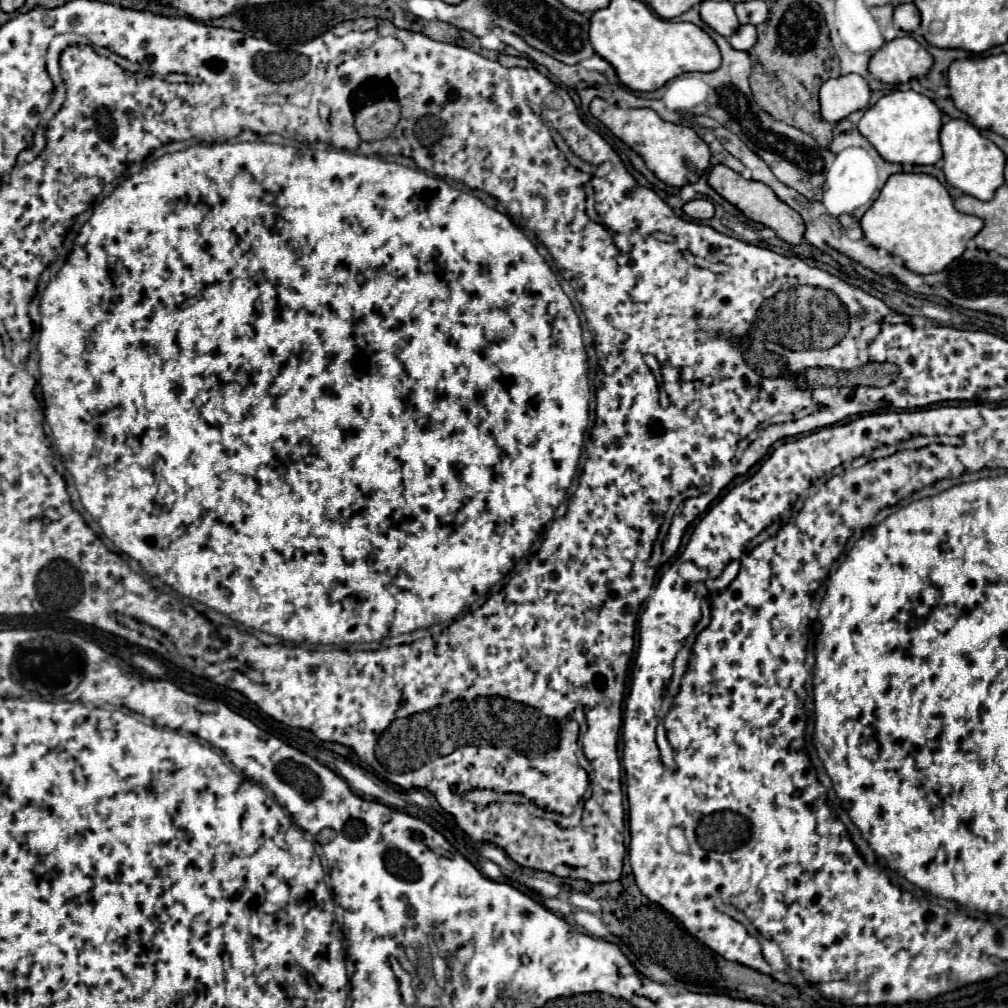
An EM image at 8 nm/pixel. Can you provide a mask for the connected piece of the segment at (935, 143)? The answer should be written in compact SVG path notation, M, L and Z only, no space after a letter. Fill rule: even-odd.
M892 91L872 105L858 123L858 131L884 161L900 165L934 165L942 157L938 133L942 127L942 111L926 95L914 91Z

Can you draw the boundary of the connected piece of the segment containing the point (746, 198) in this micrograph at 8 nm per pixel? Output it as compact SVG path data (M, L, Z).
M714 165L708 173L708 185L718 193L722 195L728 203L732 203L734 207L738 207L748 219L756 221L756 223L762 223L764 227L770 227L782 241L790 243L790 245L798 245L804 237L804 223L802 223L802 217L786 207L776 195L774 191L770 191L770 187L766 187L764 183L758 183L758 181L746 181L740 173L732 171L730 167L726 165Z

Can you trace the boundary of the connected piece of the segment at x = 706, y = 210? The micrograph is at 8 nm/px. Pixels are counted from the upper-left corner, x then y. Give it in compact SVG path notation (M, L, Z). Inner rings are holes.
M694 199L694 201L688 201L682 211L690 217L690 219L696 219L696 221L708 221L712 215L714 215L714 205L708 201L708 199Z

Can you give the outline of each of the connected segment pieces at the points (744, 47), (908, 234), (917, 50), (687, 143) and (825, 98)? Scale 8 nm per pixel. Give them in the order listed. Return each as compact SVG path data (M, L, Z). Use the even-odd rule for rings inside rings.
M740 25L738 31L728 37L728 43L738 51L750 51L756 43L756 27L754 25Z
M924 173L892 175L882 187L880 197L862 217L864 239L878 249L886 249L890 255L902 257L906 269L918 275L944 271L964 253L966 243L982 227L982 219L958 213L946 187L936 177Z
M912 37L892 39L884 43L870 59L868 71L874 79L882 83L908 83L910 79L924 79L932 67L932 55Z
M596 97L590 103L590 113L602 121L618 139L622 139L634 153L638 153L646 167L666 185L682 187L686 183L694 183L710 163L710 149L692 127L666 123L652 109L620 109L618 105Z
M842 75L828 79L820 87L820 109L822 117L830 123L838 123L850 113L864 109L870 99L870 87L860 75Z

